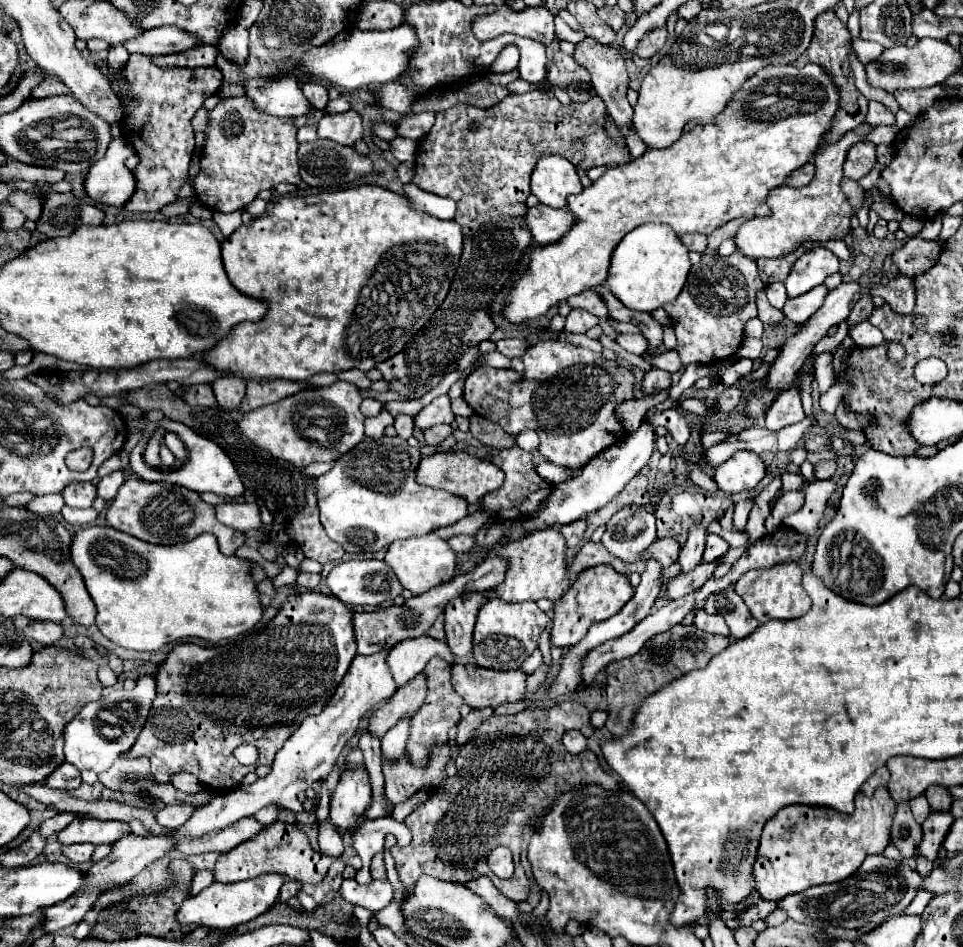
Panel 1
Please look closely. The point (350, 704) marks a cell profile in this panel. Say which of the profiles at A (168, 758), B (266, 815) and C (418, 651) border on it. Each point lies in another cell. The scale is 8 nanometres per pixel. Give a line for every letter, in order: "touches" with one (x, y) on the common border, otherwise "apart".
A: touches (313, 714)
B: touches (267, 806)
C: touches (390, 670)

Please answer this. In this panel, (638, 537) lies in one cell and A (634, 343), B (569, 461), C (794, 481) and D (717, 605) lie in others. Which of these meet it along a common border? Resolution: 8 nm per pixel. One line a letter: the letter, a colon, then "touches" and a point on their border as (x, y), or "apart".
A: apart
B: apart
C: apart
D: apart

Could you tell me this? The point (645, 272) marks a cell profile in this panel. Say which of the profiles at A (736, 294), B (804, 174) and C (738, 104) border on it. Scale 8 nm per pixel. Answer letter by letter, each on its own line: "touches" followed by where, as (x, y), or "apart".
A: touches (682, 287)
B: apart
C: touches (631, 230)

